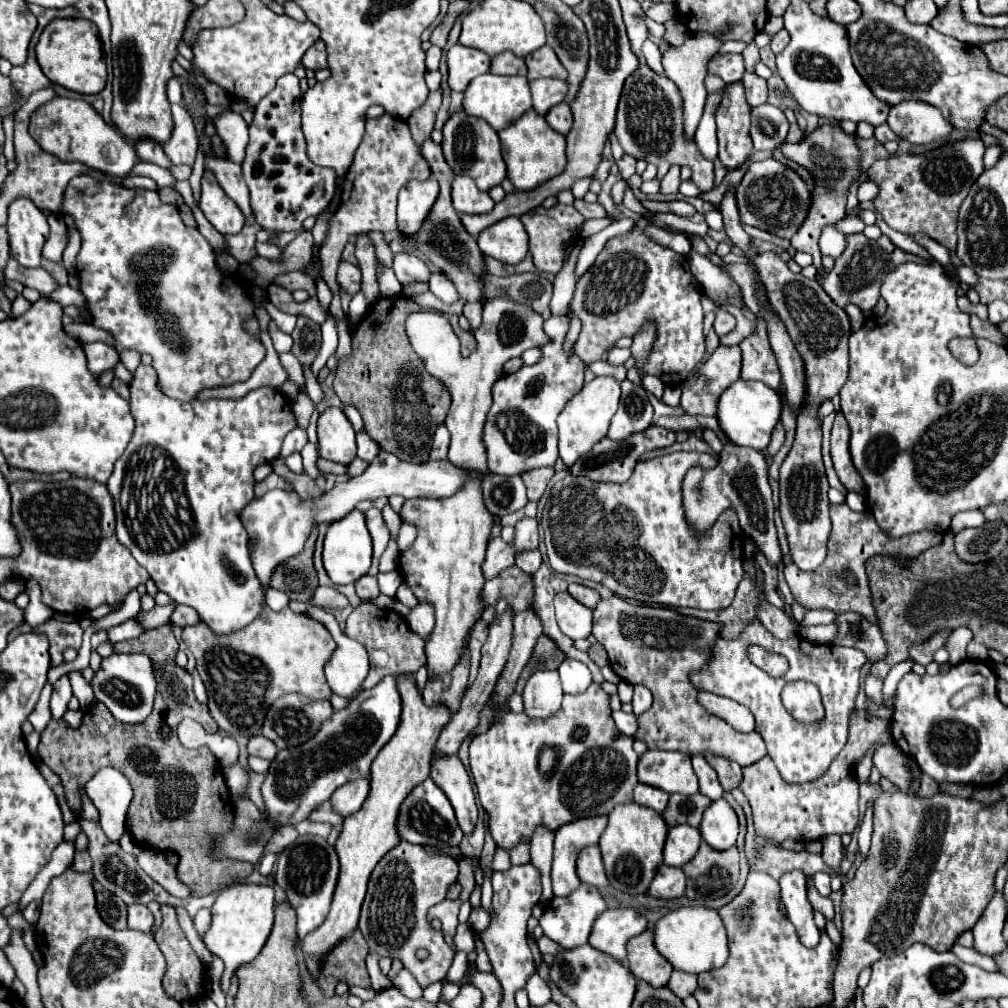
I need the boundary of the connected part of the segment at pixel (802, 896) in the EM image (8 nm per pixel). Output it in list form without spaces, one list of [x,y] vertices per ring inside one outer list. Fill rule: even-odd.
[[[800,869],[784,873],[780,879],[780,889],[782,901],[788,911],[788,919],[796,927],[802,945],[814,949],[820,943],[820,931],[814,923],[812,905],[806,897],[806,875]]]

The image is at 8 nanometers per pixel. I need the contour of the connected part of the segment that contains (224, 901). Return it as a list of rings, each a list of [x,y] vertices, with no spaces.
[[[234,883],[220,891],[218,899],[212,905],[212,923],[210,929],[204,933],[204,943],[208,951],[220,957],[226,965],[224,981],[228,983],[232,973],[242,965],[252,961],[260,949],[264,947],[272,923],[274,923],[274,889],[270,885],[248,885],[248,883]]]

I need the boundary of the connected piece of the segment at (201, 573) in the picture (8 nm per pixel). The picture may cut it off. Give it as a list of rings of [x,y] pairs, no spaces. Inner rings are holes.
[[[138,365],[130,381],[130,407],[136,429],[106,483],[114,499],[116,537],[150,573],[158,591],[170,595],[174,603],[194,607],[216,635],[246,627],[264,607],[264,593],[250,563],[248,533],[240,521],[240,509],[254,499],[252,471],[256,465],[276,459],[282,439],[296,427],[290,401],[278,389],[260,387],[240,401],[194,399],[180,403],[160,393],[152,365]],[[186,501],[192,515],[186,515]]]

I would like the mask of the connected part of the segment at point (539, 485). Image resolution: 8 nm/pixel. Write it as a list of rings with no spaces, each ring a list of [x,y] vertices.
[[[540,467],[540,469],[530,469],[526,473],[522,473],[522,481],[528,487],[528,499],[530,501],[538,501],[548,485],[548,481],[554,475],[554,467]]]

